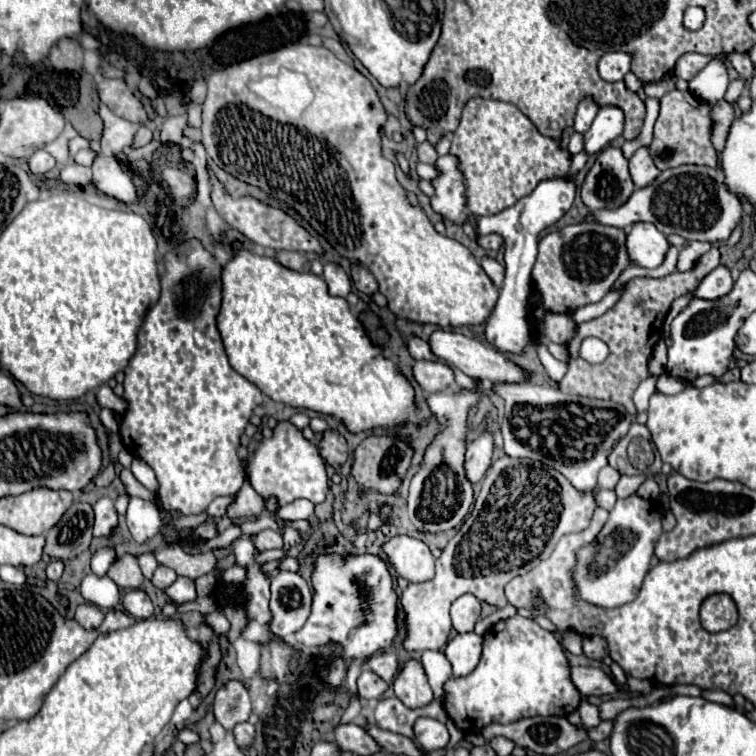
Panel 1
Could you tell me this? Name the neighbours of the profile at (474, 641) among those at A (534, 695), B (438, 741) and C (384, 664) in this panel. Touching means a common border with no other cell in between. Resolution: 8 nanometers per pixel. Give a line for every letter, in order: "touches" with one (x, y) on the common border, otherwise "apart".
A: touches (477, 664)
B: apart
C: apart

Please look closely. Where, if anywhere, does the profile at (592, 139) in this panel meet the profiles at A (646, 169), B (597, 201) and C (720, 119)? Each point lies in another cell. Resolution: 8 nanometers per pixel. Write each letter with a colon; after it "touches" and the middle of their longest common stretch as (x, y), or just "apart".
A: apart
B: touches (601, 150)
C: apart

